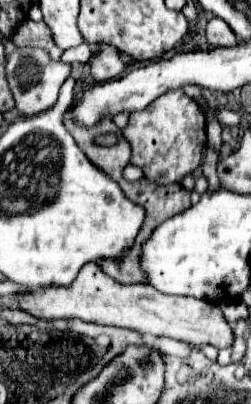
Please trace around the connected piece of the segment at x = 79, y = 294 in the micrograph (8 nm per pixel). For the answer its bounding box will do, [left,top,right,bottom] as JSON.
[17,262,235,350]

